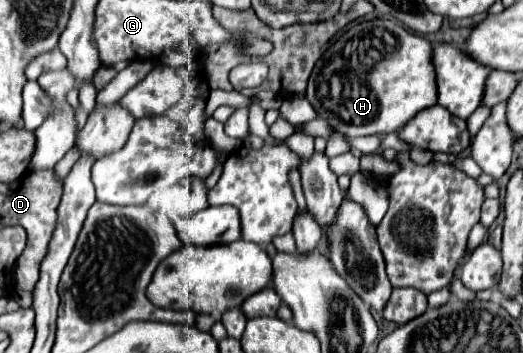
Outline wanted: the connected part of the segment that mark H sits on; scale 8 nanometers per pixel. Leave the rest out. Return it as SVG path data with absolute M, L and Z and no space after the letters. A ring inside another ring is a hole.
M390 19L362 21L344 31L330 47L322 51L322 57L308 79L306 99L318 117L326 119L348 137L394 133L402 129L418 111L436 103L436 73L430 63L430 53L432 45L426 39Z

